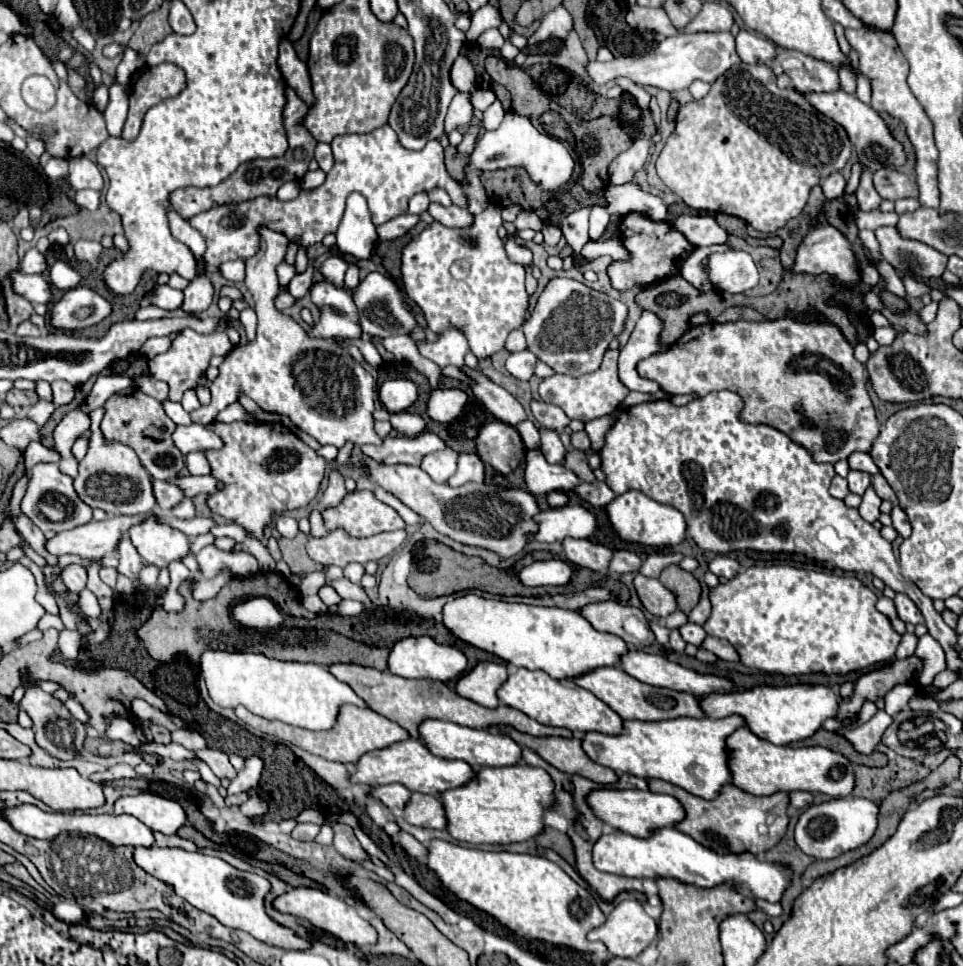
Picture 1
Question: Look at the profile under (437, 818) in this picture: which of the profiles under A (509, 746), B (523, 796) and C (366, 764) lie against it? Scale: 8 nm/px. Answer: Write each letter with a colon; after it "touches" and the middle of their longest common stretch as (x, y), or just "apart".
A: apart
B: touches (443, 810)
C: touches (424, 793)

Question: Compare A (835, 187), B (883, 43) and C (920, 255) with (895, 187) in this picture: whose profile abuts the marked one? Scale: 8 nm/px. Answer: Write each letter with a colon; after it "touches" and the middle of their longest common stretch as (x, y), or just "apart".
A: apart
B: touches (917, 186)
C: apart

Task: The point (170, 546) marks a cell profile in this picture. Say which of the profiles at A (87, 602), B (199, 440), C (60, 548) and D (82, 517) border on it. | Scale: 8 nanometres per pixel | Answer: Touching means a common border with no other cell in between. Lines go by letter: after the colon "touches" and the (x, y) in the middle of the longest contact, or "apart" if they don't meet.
A: apart
B: apart
C: touches (136, 522)
D: apart

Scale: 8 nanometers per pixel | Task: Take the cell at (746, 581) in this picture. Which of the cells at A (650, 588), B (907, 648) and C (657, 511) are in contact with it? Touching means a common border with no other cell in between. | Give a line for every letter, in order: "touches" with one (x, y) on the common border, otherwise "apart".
A: apart
B: touches (897, 646)
C: apart

